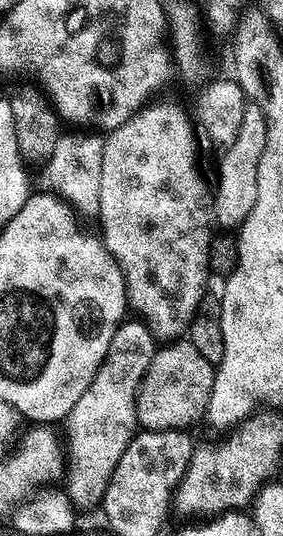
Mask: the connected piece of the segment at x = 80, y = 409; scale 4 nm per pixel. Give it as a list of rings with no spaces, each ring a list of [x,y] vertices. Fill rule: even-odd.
[[[135,320],[120,322],[114,331],[114,339],[110,339],[106,359],[102,359],[102,367],[98,367],[90,387],[82,391],[82,399],[74,403],[66,418],[72,449],[76,452],[76,473],[71,472],[66,479],[66,492],[73,506],[81,505],[88,509],[103,502],[110,475],[114,475],[114,467],[118,467],[122,451],[126,451],[138,432],[136,392],[146,375],[146,367],[150,367],[150,359],[154,359],[158,338],[143,320]]]

